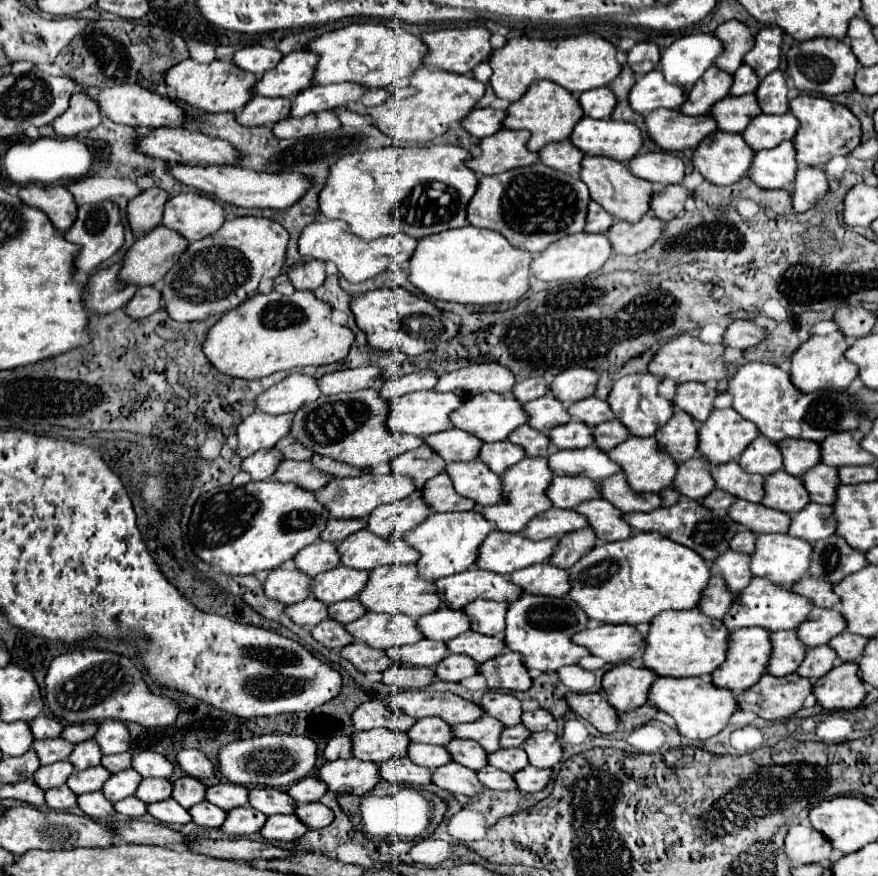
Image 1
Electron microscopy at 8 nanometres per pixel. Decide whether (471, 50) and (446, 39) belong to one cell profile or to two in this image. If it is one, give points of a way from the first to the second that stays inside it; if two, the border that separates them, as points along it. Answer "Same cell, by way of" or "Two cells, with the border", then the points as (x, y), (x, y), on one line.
Same cell, by way of (457, 51)

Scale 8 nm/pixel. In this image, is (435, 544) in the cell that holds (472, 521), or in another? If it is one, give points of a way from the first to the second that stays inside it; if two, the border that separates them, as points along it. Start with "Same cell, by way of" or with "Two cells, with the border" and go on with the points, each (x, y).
Same cell, by way of (465, 546), (454, 550)

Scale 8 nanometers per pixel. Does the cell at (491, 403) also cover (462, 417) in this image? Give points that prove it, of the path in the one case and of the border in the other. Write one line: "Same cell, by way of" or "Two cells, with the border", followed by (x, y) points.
Same cell, by way of (470, 411)

